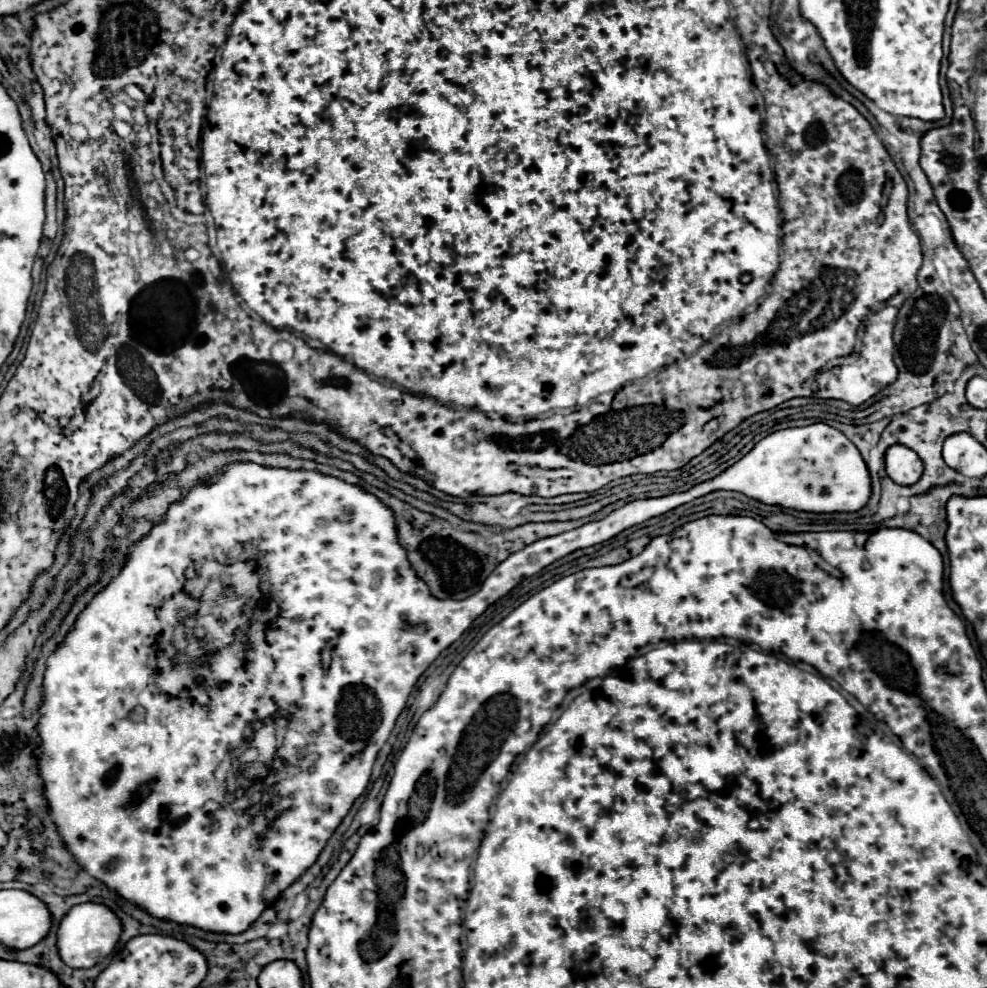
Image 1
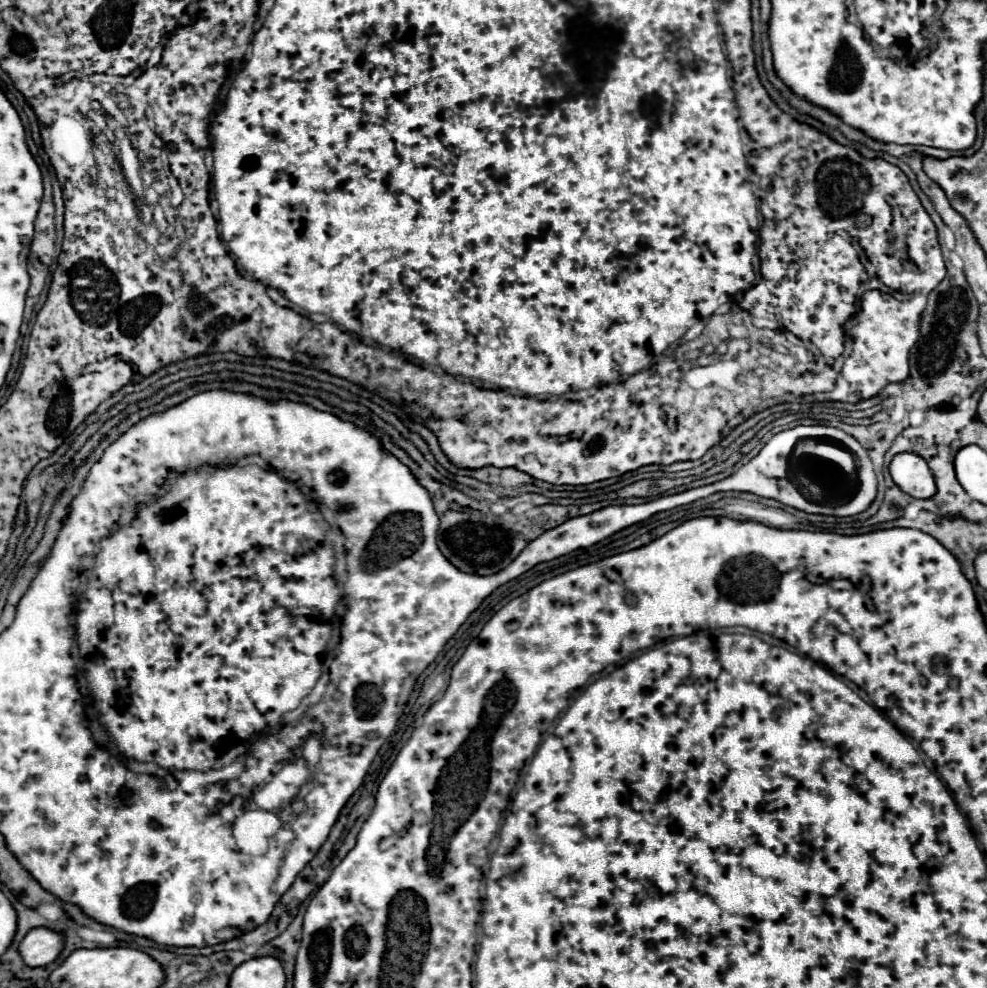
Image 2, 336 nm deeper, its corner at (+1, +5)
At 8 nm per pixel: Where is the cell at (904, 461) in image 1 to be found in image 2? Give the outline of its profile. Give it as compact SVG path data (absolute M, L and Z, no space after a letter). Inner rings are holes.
M900 453L890 463L894 483L914 499L930 499L938 489L930 467L916 453Z

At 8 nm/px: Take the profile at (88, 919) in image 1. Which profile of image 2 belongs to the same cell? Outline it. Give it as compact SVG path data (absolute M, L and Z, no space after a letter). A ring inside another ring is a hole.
M36 927L20 941L18 953L28 967L42 967L52 963L64 947L64 937L52 929Z

